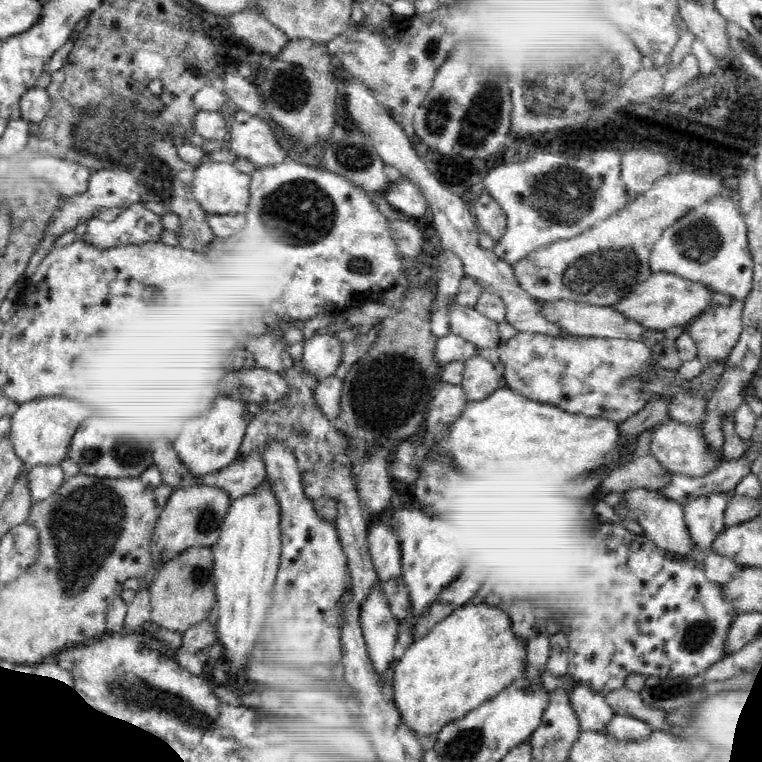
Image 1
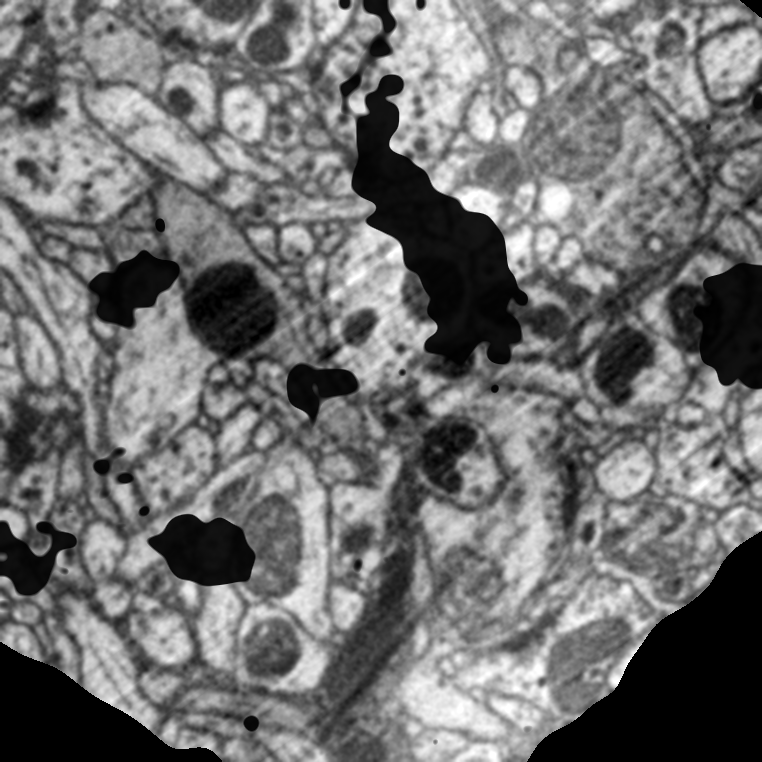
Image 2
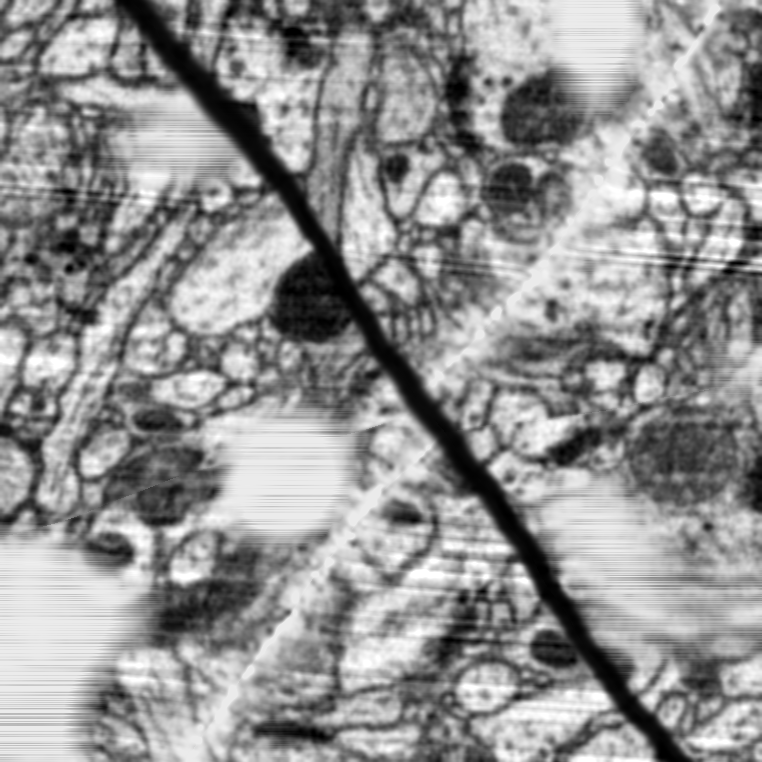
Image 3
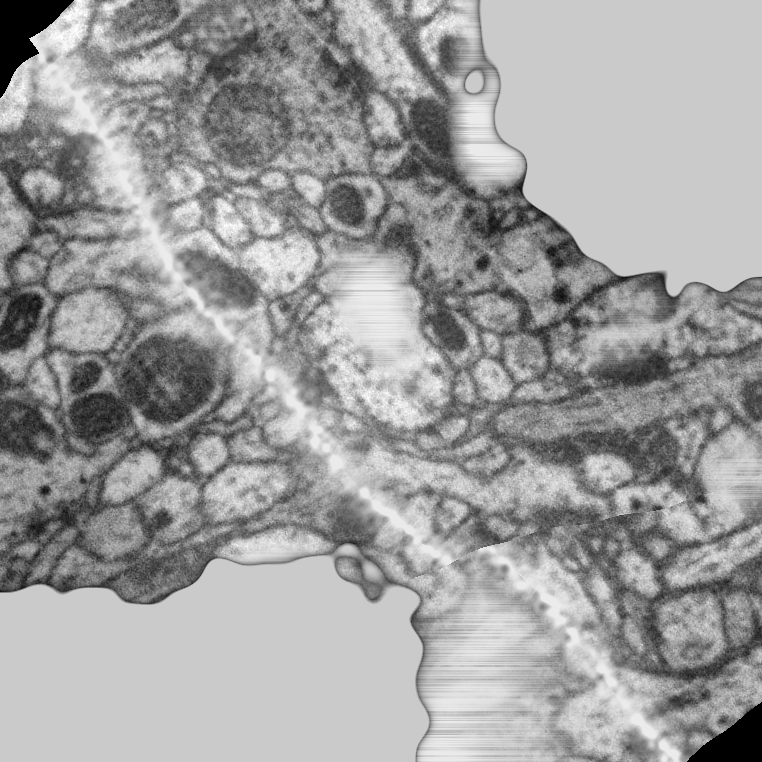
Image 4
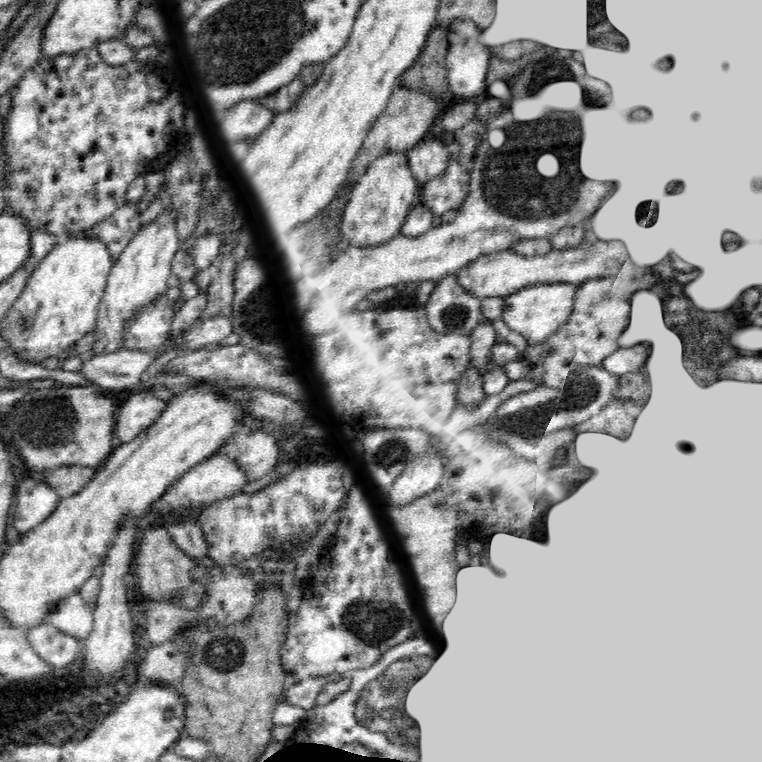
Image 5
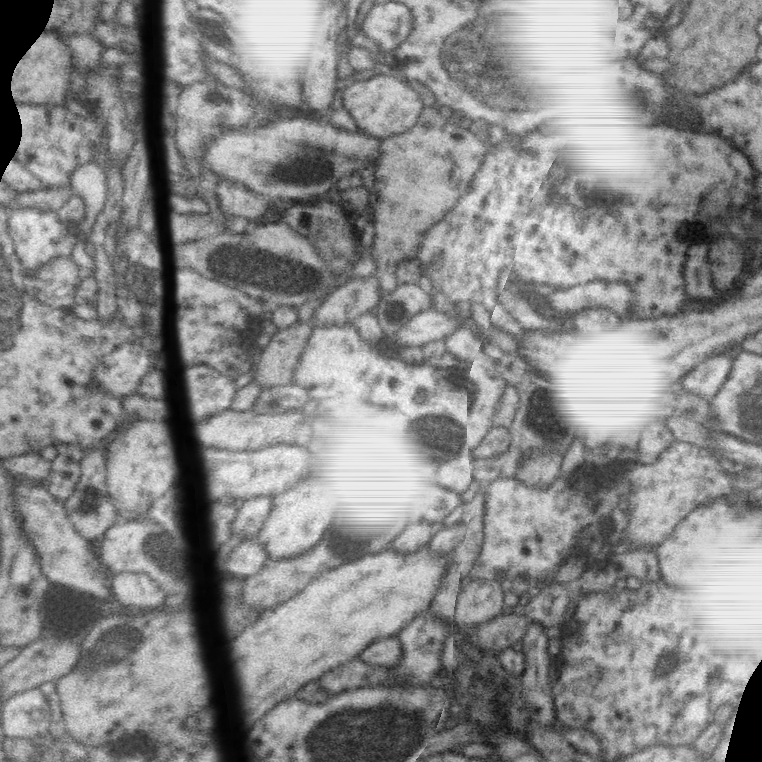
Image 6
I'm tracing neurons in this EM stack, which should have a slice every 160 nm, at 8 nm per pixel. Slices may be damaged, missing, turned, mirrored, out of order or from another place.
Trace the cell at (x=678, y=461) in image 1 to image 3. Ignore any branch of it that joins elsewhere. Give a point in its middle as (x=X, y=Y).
(x=55, y=357)

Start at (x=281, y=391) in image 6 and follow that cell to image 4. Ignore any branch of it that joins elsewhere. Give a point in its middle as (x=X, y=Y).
(x=291, y=364)

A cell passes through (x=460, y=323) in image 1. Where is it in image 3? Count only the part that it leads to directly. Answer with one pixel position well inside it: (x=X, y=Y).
(x=192, y=390)

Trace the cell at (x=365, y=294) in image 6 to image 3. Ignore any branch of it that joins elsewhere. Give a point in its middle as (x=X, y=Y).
(x=402, y=529)

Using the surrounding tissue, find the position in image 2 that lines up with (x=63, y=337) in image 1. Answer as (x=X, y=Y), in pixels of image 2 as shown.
(x=404, y=24)

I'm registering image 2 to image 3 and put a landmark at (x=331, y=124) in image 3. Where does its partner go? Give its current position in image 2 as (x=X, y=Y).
(x=102, y=127)

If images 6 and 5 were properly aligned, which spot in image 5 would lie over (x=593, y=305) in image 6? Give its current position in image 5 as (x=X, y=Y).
(x=257, y=449)

